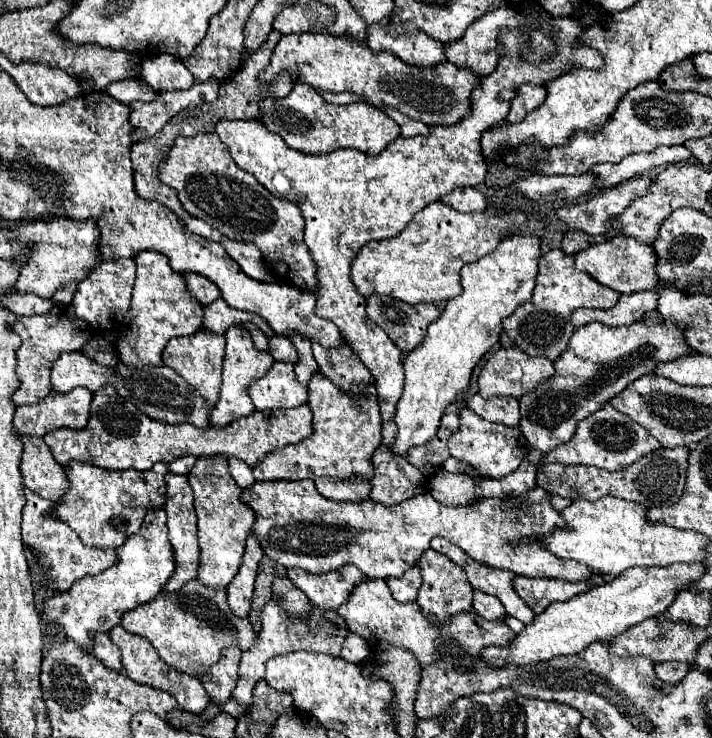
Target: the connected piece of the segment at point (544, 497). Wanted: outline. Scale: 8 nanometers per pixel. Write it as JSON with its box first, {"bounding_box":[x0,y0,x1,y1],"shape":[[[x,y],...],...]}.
{"bounding_box":[242,480,592,582],"shape":[[[276,480],[276,482],[254,482],[250,488],[242,492],[242,500],[250,504],[256,512],[256,522],[252,532],[260,538],[260,546],[264,554],[282,564],[284,568],[302,568],[310,574],[324,574],[332,570],[340,570],[342,566],[354,564],[358,570],[362,570],[368,578],[392,578],[402,576],[408,568],[418,564],[422,554],[430,548],[432,538],[442,536],[450,540],[452,544],[460,546],[470,558],[478,560],[480,564],[492,566],[492,568],[504,568],[512,570],[514,574],[530,576],[530,578],[564,578],[570,582],[584,580],[592,574],[590,568],[584,568],[582,564],[560,560],[552,556],[548,550],[540,548],[538,542],[530,544],[518,544],[524,538],[530,538],[534,534],[548,534],[556,526],[564,526],[562,516],[550,506],[548,492],[542,488],[536,488],[524,496],[512,498],[512,500],[500,500],[500,498],[484,498],[470,506],[442,506],[436,502],[430,492],[418,494],[410,500],[404,500],[394,506],[384,506],[374,500],[362,500],[362,502],[334,502],[314,488],[312,480]]]}

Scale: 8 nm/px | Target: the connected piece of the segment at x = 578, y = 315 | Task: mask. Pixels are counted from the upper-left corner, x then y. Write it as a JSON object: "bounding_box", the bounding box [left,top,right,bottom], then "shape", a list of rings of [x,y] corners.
{"bounding_box":[570,284,668,328],"shape":[[[658,284],[658,288],[654,288],[652,292],[636,292],[636,294],[620,296],[618,304],[608,310],[590,310],[590,308],[574,310],[570,316],[570,322],[576,328],[586,326],[590,322],[600,322],[610,328],[612,326],[628,326],[632,322],[638,322],[640,316],[644,316],[644,312],[656,308],[658,290],[662,286],[668,286],[668,284]]]}

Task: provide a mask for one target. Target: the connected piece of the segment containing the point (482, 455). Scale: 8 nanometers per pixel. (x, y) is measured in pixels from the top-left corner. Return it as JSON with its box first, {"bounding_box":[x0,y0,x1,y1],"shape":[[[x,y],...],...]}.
{"bounding_box":[448,408,528,478],"shape":[[[470,408],[460,410],[460,428],[450,436],[448,448],[450,448],[450,456],[454,456],[458,462],[468,464],[478,476],[486,476],[486,478],[508,476],[520,466],[520,462],[526,458],[528,452],[528,444],[524,434],[520,432],[520,426],[510,428],[502,422],[484,420]]]}

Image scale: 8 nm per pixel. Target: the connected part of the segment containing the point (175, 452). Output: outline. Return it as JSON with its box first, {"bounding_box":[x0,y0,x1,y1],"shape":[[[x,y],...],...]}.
{"bounding_box":[44,386,312,470],"shape":[[[104,386],[94,392],[86,428],[52,430],[44,436],[44,442],[48,444],[56,462],[62,464],[62,468],[68,468],[68,462],[72,460],[78,460],[106,470],[128,470],[128,468],[148,470],[156,462],[170,464],[186,454],[198,458],[214,454],[236,456],[244,460],[250,468],[254,468],[270,452],[284,448],[288,444],[302,442],[310,434],[312,434],[312,412],[306,404],[290,410],[272,410],[272,412],[260,410],[252,416],[228,424],[224,430],[214,430],[214,428],[202,430],[202,428],[192,428],[190,424],[178,424],[178,426],[160,424],[142,414],[134,404],[122,400],[114,386]]]}

